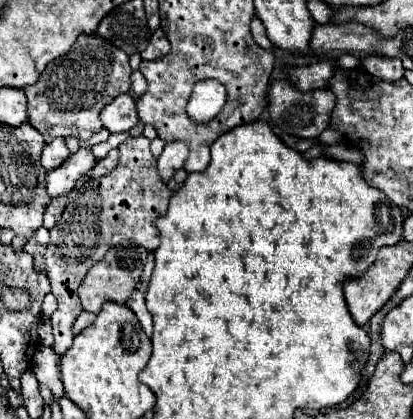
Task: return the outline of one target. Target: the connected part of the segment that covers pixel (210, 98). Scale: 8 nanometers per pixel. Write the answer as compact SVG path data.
M202 80L194 86L186 112L194 124L208 124L224 106L226 90L218 80Z

